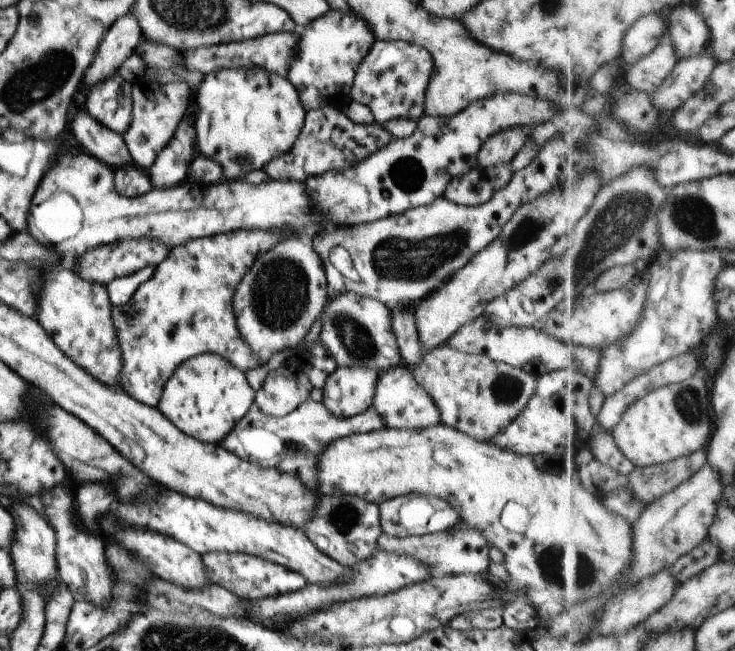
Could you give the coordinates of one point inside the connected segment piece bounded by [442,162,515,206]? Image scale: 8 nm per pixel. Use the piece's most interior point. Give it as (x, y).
(476, 186)

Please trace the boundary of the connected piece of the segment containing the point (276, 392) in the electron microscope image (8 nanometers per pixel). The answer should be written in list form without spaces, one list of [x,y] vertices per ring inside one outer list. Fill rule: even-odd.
[[[288,363],[265,372],[262,387],[256,389],[254,403],[268,416],[282,417],[311,398],[309,372],[299,363]]]

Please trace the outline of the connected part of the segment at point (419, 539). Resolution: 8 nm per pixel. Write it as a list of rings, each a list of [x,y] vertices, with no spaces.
[[[462,522],[453,529],[424,536],[396,538],[382,531],[378,537],[378,549],[388,554],[412,556],[430,568],[431,576],[438,576],[438,578],[468,573],[485,574],[490,565],[488,541],[480,530]]]

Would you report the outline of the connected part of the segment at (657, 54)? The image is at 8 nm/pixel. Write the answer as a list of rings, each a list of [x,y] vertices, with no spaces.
[[[671,26],[669,27],[666,38],[648,57],[632,65],[626,72],[624,81],[630,90],[646,92],[654,95],[658,88],[677,68],[680,57],[678,56],[674,39],[672,38]]]

